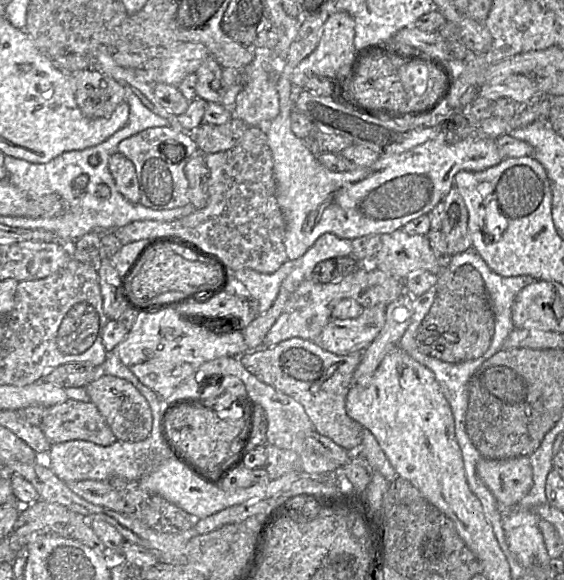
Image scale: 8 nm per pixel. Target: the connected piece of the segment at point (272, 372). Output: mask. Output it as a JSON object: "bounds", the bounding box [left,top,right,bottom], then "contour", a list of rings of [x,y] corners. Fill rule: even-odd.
{"bounds":[239,337,363,452],"contour":[[[293,337],[273,347],[247,351],[239,360],[258,380],[302,404],[317,433],[348,452],[356,452],[362,442],[363,427],[349,417],[345,404],[353,373],[363,355],[363,351],[337,355],[321,348],[313,340]]]}

